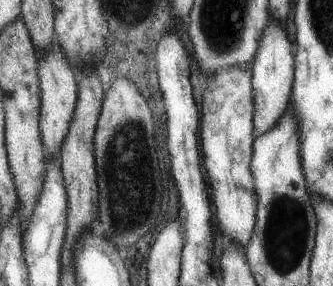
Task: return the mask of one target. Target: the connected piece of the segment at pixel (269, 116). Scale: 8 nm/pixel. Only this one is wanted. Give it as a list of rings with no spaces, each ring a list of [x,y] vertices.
[[[270,19],[258,41],[258,50],[250,67],[250,84],[252,87],[254,135],[270,130],[290,103],[293,81],[294,57],[289,53],[289,43],[285,41],[285,33],[277,22]]]

